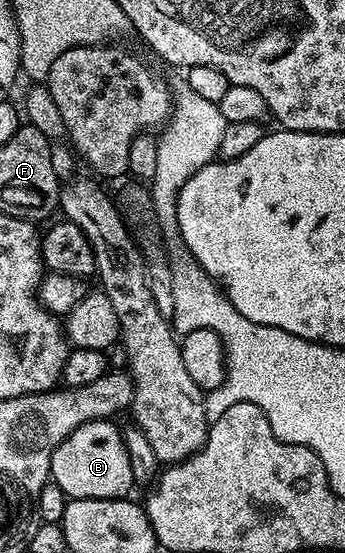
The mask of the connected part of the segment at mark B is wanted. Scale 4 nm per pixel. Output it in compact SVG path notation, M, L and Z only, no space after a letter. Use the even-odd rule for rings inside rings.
M109 419L100 421L88 421L79 426L71 435L63 439L55 447L51 455L51 467L49 476L52 484L55 484L64 491L66 498L69 499L121 499L126 496L129 488L134 488L131 471L131 462L128 459L128 451L122 437L122 430L113 426L114 422Z

